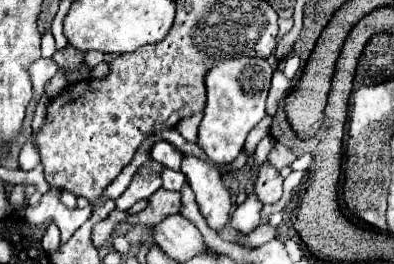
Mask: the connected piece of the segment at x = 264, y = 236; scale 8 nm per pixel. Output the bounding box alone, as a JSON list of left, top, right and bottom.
[248,226,274,248]

